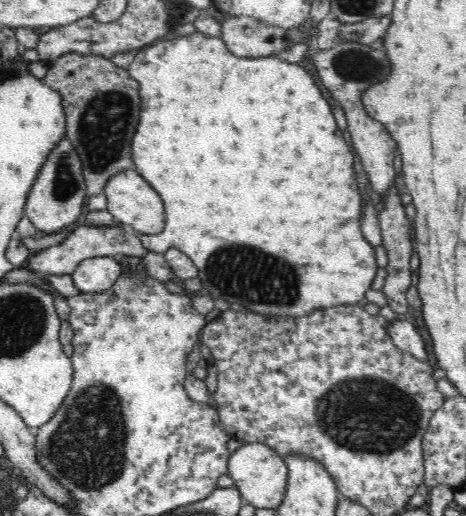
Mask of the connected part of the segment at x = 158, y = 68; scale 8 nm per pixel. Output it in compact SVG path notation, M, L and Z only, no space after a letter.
M197 30L195 33L187 35L186 37L180 37L172 40L160 41L153 43L150 47L144 47L135 51L132 58L131 66L128 66L127 72L137 82L139 88L139 120L137 120L137 126L135 126L135 132L133 132L132 138L132 159L135 169L138 174L156 191L159 193L164 206L164 226L156 234L146 234L143 231L135 231L136 240L141 242L141 246L145 250L149 250L153 253L163 253L175 246L179 248L191 261L195 263L198 270L198 277L202 282L202 286L207 289L210 296L214 300L225 300L230 307L238 310L275 310L275 314L299 314L304 315L309 311L323 310L324 307L343 306L343 304L352 304L357 306L365 300L365 292L371 290L373 286L373 280L377 276L377 258L375 258L374 247L365 240L363 232L361 232L361 216L363 211L363 194L359 192L359 186L357 186L357 174L353 169L353 150L347 146L345 138L342 136L337 122L335 121L333 112L329 102L323 97L321 91L317 85L315 85L313 78L307 73L307 70L303 69L299 64L288 63L276 57L276 55L259 57L259 58L243 58L233 54L230 50L227 50L226 43L223 42L221 35L207 35L202 31Z

